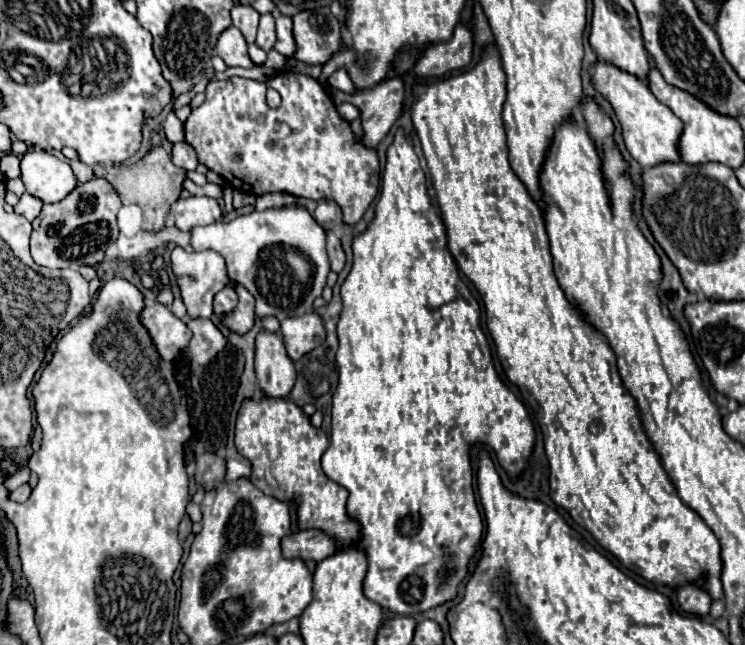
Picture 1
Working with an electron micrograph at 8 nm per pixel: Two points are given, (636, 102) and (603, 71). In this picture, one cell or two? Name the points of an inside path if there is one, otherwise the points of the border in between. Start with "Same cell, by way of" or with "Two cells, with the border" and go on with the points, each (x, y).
Same cell, by way of (604, 88)

